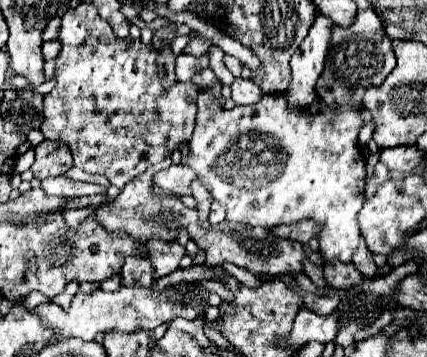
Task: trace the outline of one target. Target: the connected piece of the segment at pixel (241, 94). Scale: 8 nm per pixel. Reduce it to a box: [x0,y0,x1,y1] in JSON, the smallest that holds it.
[231,79,265,105]

